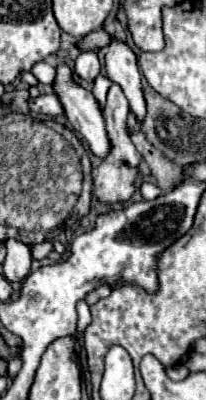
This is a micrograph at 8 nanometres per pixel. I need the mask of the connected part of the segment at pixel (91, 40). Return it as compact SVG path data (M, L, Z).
M103 28L87 34L85 38L79 40L79 50L99 50L99 48L105 48L107 44L111 42L111 34L107 34Z

